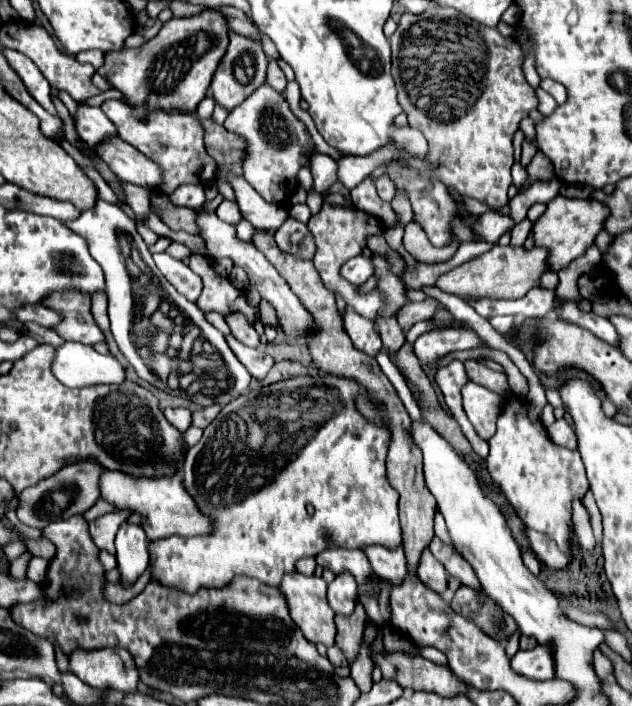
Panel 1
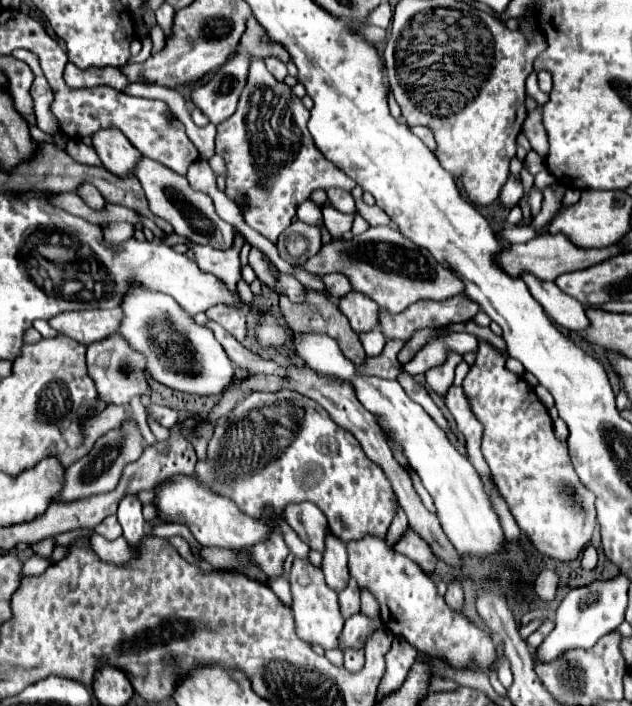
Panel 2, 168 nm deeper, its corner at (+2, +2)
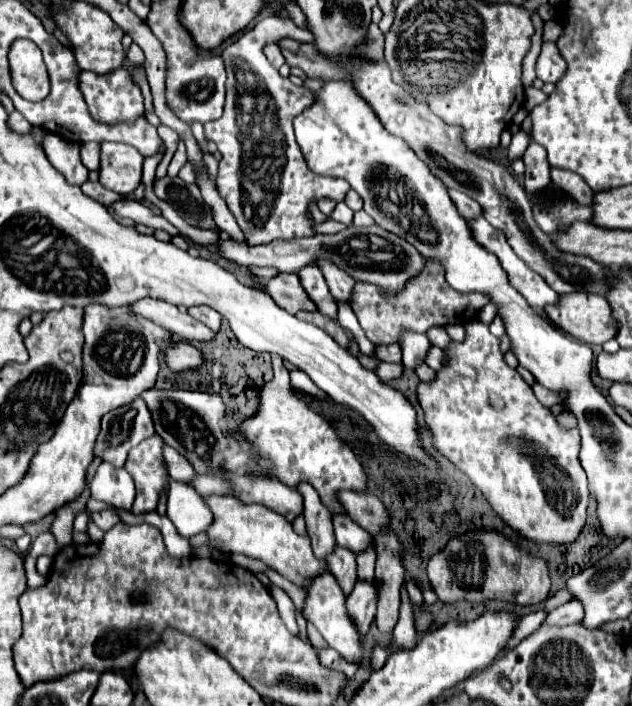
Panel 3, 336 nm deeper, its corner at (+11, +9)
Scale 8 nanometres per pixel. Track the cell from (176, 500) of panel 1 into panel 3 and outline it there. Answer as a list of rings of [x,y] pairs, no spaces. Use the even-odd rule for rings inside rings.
[[[210,495],[206,497],[206,503],[214,513],[214,523],[208,529],[212,547],[224,553],[244,553],[246,557],[260,559],[296,587],[304,587],[308,579],[314,579],[314,575],[328,569],[322,559],[314,557],[308,535],[298,535],[292,529],[292,523],[288,523],[288,519],[284,519],[280,513],[256,503],[244,505],[232,495]]]

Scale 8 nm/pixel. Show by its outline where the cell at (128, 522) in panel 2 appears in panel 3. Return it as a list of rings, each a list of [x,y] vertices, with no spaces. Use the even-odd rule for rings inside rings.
[[[102,461],[90,481],[90,497],[116,509],[128,511],[134,503],[134,481],[126,469],[116,469]]]

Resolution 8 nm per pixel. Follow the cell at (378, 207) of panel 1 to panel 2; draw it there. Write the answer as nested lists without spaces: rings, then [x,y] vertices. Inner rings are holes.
[[[329,188],[327,190],[327,198],[331,200],[331,204],[341,210],[341,212],[347,212],[347,214],[355,214],[357,208],[355,208],[355,198],[351,196],[351,192],[347,190],[341,190],[341,188]]]

